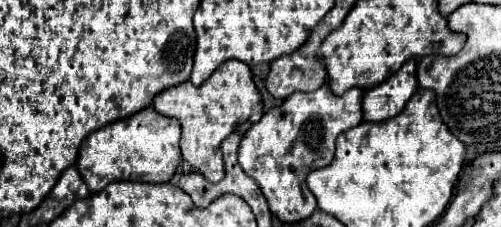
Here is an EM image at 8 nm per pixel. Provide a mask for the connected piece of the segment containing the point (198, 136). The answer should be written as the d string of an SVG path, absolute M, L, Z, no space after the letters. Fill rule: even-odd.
M234 59L224 61L224 65L220 65L220 69L216 69L216 73L212 73L212 77L200 87L184 81L180 85L174 85L172 89L164 89L154 97L152 105L160 115L176 117L182 123L182 157L212 183L224 177L220 143L234 131L238 123L250 125L260 121L260 117L264 115L262 95L252 79L250 67Z

